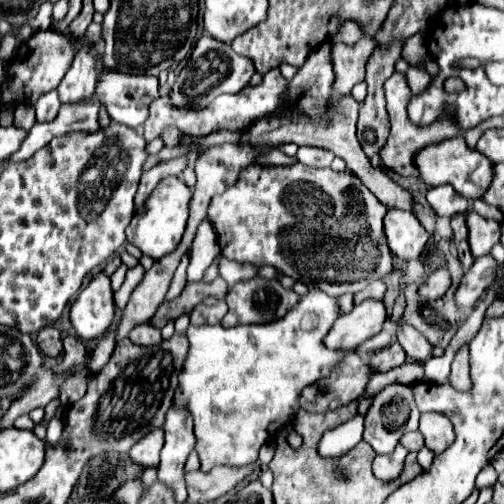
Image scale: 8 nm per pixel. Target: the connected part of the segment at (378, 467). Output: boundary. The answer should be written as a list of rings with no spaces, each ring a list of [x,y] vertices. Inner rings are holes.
[[[397,444],[395,452],[387,454],[387,456],[375,456],[373,460],[373,474],[379,480],[393,480],[399,476],[399,472],[403,470],[403,460],[407,456],[407,450]]]

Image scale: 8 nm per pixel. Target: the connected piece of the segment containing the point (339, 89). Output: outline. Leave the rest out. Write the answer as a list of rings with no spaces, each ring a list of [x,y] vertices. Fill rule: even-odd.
[[[363,38],[355,44],[333,44],[333,68],[335,68],[335,92],[349,96],[351,88],[365,80],[367,58],[379,44],[373,38]]]

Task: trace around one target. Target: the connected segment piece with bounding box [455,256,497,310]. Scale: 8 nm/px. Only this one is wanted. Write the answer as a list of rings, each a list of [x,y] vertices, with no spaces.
[[[491,256],[477,258],[469,272],[461,278],[461,284],[455,290],[455,304],[461,310],[469,310],[481,298],[481,294],[491,286],[497,276],[497,262]]]

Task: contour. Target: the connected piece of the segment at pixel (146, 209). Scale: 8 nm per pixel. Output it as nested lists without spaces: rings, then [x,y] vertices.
[[[169,176],[159,182],[159,186],[151,192],[143,208],[139,208],[127,228],[127,242],[135,244],[143,254],[151,256],[153,260],[163,258],[165,254],[173,252],[177,244],[181,242],[181,236],[187,226],[187,216],[189,216],[189,202],[191,200],[191,190],[185,186],[183,180]]]

